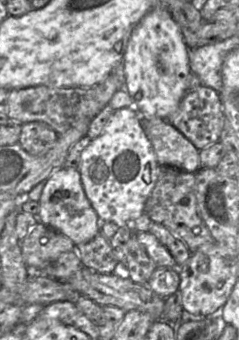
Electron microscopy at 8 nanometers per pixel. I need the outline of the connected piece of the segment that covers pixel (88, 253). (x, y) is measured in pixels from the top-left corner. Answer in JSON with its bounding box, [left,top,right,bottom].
[76,233,119,274]

